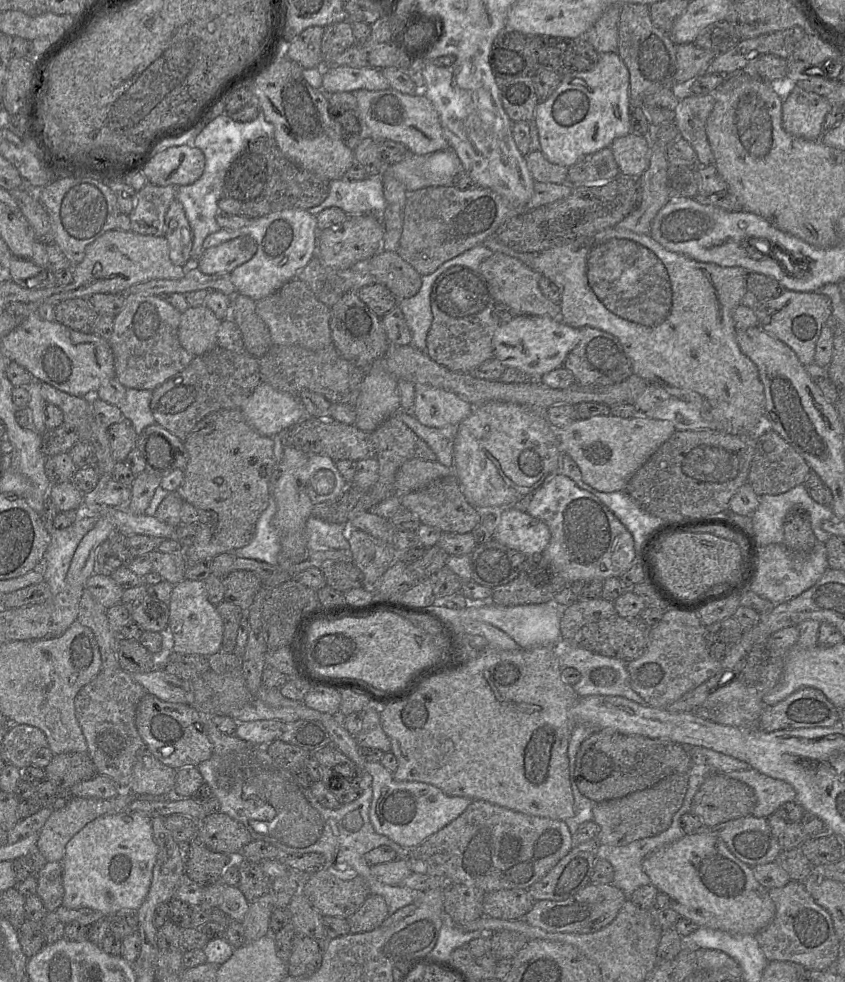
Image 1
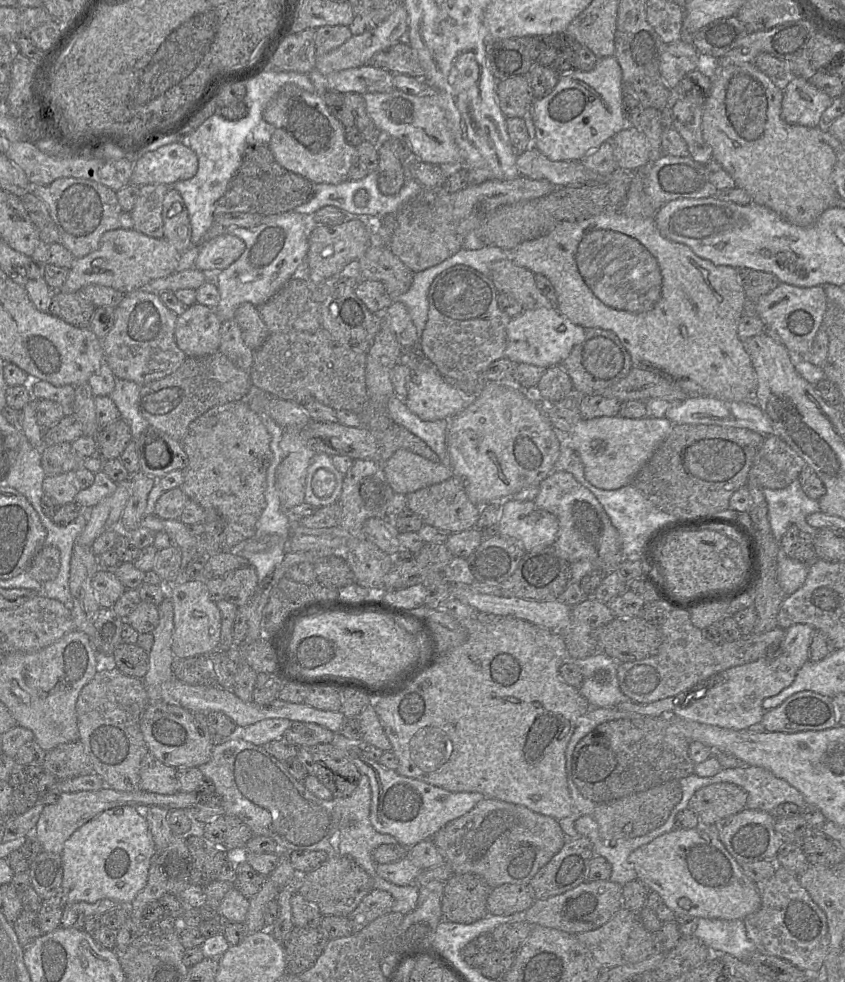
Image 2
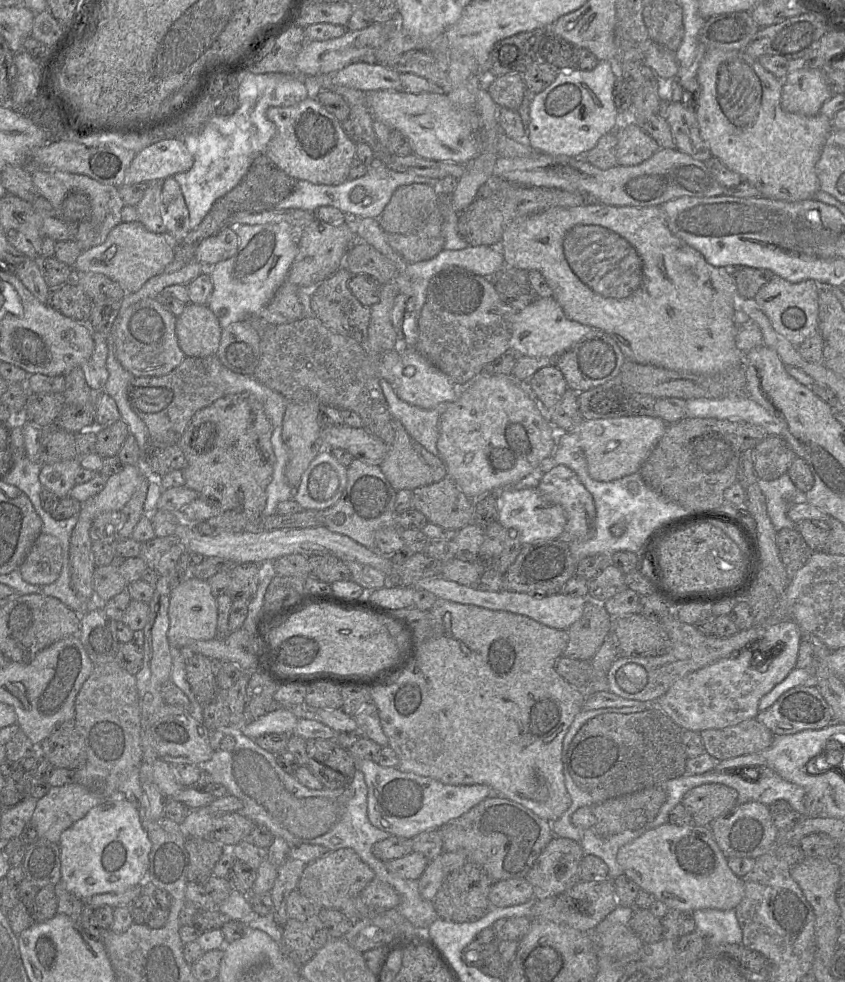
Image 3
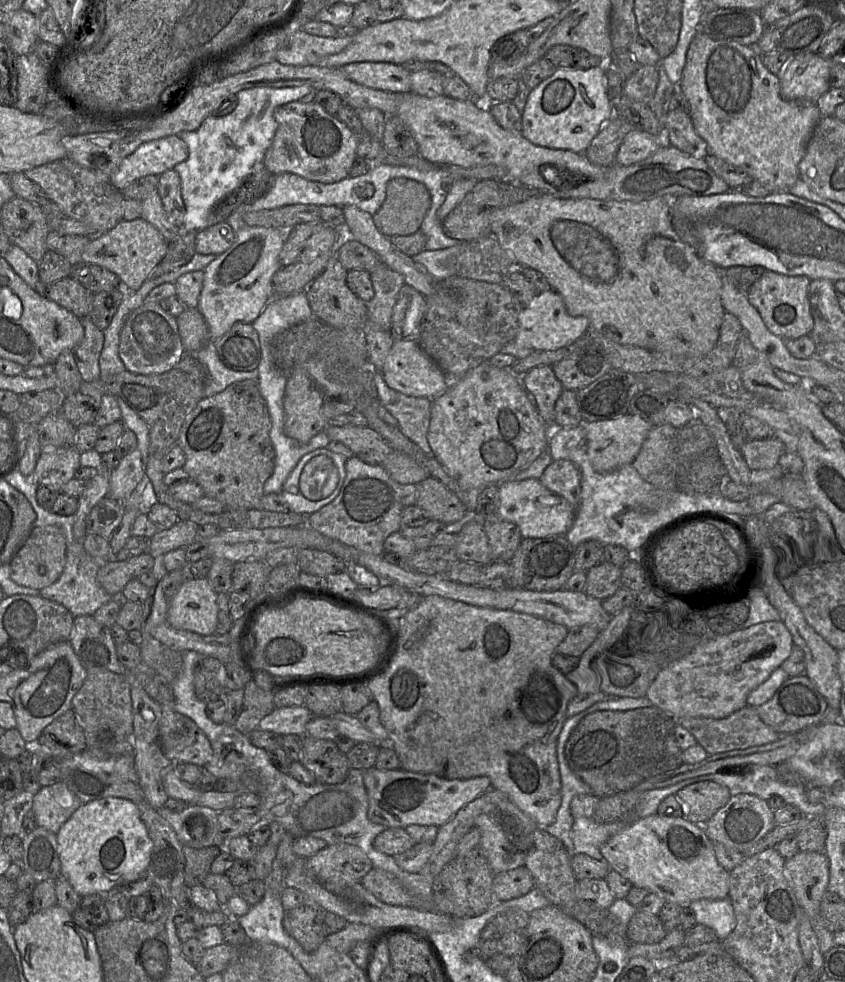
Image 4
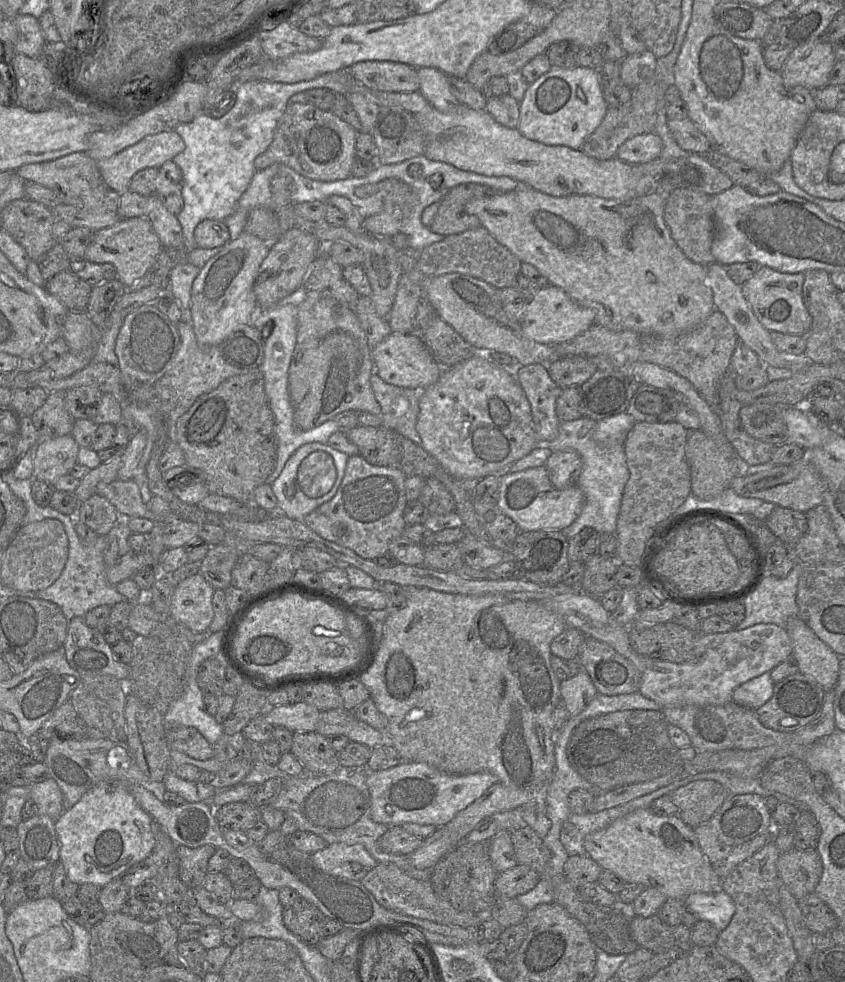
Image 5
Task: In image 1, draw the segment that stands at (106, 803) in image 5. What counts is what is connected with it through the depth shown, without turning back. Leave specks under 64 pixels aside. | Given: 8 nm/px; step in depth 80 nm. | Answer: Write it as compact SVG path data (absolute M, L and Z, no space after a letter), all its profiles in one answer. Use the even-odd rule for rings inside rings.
M127 807L121 811L107 813L89 822L67 843L62 863L62 905L69 909L91 908L104 916L113 916L122 910L137 909L146 898L156 862L158 846L153 837L152 824L144 813L132 812Z

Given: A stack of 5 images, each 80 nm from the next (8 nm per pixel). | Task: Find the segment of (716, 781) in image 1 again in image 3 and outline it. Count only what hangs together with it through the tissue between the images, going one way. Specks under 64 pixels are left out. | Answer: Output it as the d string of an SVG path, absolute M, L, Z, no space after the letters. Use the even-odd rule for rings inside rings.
M703 784L686 792L681 803L691 814L693 824L709 827L713 820L726 814L738 804L738 793L735 789L724 784Z

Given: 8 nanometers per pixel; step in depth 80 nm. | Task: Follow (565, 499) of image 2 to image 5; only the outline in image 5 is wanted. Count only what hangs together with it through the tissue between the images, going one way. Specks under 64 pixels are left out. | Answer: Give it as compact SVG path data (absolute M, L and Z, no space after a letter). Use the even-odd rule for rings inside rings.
M552 452L545 467L552 485L557 489L566 489L577 484L583 461L576 452Z

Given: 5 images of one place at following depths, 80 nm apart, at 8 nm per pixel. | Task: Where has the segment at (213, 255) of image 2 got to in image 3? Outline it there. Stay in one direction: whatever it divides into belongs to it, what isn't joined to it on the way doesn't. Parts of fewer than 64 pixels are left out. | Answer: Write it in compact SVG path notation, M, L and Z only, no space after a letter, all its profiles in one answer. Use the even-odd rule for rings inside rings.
M227 225L199 244L195 260L213 266L232 257L236 253L238 245L238 235Z

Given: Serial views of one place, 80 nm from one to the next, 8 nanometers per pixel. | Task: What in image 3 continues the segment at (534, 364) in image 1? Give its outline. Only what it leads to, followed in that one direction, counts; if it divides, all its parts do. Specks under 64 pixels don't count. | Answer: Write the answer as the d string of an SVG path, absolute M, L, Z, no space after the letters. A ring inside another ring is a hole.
M536 296L530 304L517 313L508 352L512 352L515 356L558 357L575 345L590 330L591 328L588 326L567 318L553 297Z

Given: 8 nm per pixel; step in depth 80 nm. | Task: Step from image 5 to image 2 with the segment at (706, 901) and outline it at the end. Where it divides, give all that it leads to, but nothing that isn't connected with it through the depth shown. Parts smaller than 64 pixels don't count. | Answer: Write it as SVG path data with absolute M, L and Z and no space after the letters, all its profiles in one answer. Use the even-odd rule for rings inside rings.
M699 918L694 937L701 940L713 954L729 954L749 963L757 948L749 940L743 920Z

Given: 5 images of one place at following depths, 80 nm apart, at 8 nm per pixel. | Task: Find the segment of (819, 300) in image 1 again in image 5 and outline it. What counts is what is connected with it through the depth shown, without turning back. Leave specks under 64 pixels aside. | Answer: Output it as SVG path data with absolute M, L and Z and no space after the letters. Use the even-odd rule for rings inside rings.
M761 266L742 285L742 292L754 315L769 332L806 336L812 326L812 317L803 300L804 273L782 273Z

